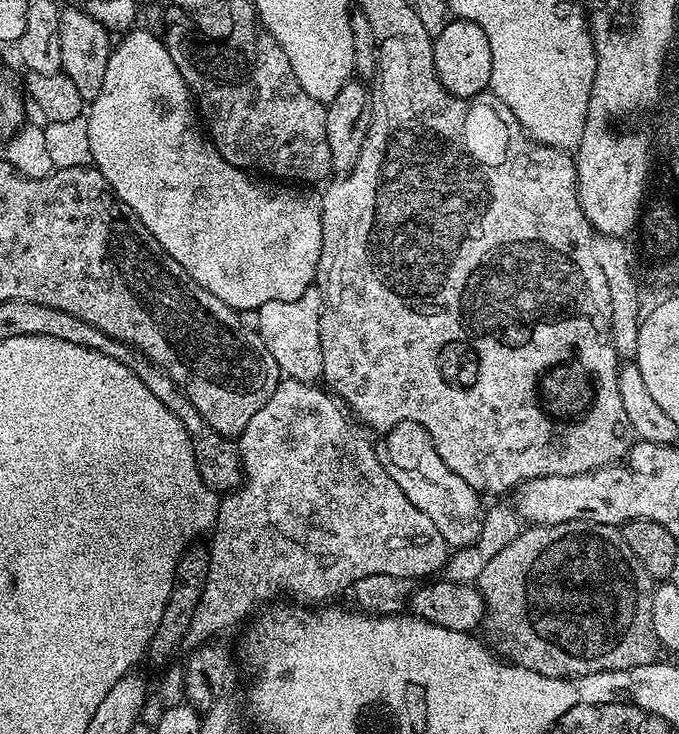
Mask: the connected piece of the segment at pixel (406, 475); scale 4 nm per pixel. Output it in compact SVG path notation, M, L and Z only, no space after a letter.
M402 422L383 433L382 440L384 445L381 443L378 451L386 474L390 474L410 502L414 502L414 506L438 526L438 534L442 534L449 549L465 548L474 543L478 534L482 534L484 521L485 509L480 508L481 493L462 482L462 478L442 462L442 454L438 454L428 431L414 422Z

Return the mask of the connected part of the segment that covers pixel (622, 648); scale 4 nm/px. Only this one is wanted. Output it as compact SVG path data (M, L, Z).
M562 522L528 526L482 570L478 589L484 599L483 639L497 656L526 670L571 678L646 666L661 655L650 615L654 581L634 558L623 531L610 524Z

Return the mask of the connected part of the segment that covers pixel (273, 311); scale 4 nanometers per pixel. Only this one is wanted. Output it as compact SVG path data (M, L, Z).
M313 286L306 289L302 298L294 298L290 302L271 300L258 310L256 328L262 342L266 342L266 350L274 354L274 362L278 362L281 373L287 379L316 382L323 377L320 337L320 315L323 309L320 289Z

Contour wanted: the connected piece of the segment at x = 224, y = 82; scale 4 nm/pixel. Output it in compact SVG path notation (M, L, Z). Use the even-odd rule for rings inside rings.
M240 24L236 40L228 40L228 48L220 48L220 52L204 52L200 60L188 60L188 64L180 64L178 70L193 94L207 135L226 162L249 174L259 174L276 182L316 184L333 175L330 141L326 139L328 109L298 86L298 78L294 78L294 66L290 66L286 50L282 50L263 24L257 28L252 28L252 24Z

